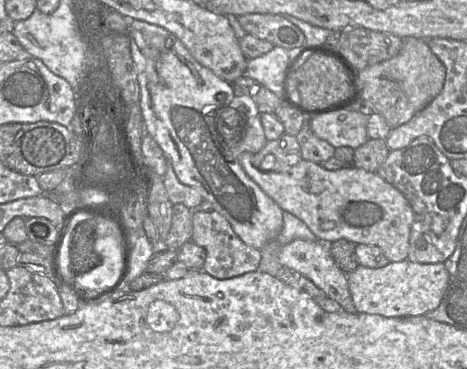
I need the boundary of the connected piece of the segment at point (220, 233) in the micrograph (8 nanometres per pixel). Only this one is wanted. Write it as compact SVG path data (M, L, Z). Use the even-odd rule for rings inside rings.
M193 210L193 234L191 241L203 247L206 258L202 267L204 272L218 279L228 279L248 272L257 271L261 251L245 244L232 229L228 220L217 211Z

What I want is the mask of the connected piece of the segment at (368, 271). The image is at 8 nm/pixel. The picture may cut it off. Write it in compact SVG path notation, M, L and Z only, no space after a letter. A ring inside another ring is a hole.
M408 259L381 268L358 266L347 275L349 291L358 313L385 317L423 316L441 303L449 283L444 263L422 264Z

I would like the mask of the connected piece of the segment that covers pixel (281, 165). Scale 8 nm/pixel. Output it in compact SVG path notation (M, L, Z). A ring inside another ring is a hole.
M284 133L254 154L252 164L261 171L284 172L302 159L301 147L295 136Z

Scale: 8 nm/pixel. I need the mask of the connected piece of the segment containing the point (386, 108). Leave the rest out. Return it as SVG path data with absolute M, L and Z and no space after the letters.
M407 37L397 55L358 70L355 88L358 101L365 101L373 113L381 115L394 129L408 122L441 92L445 75L444 65L430 50L427 40Z

